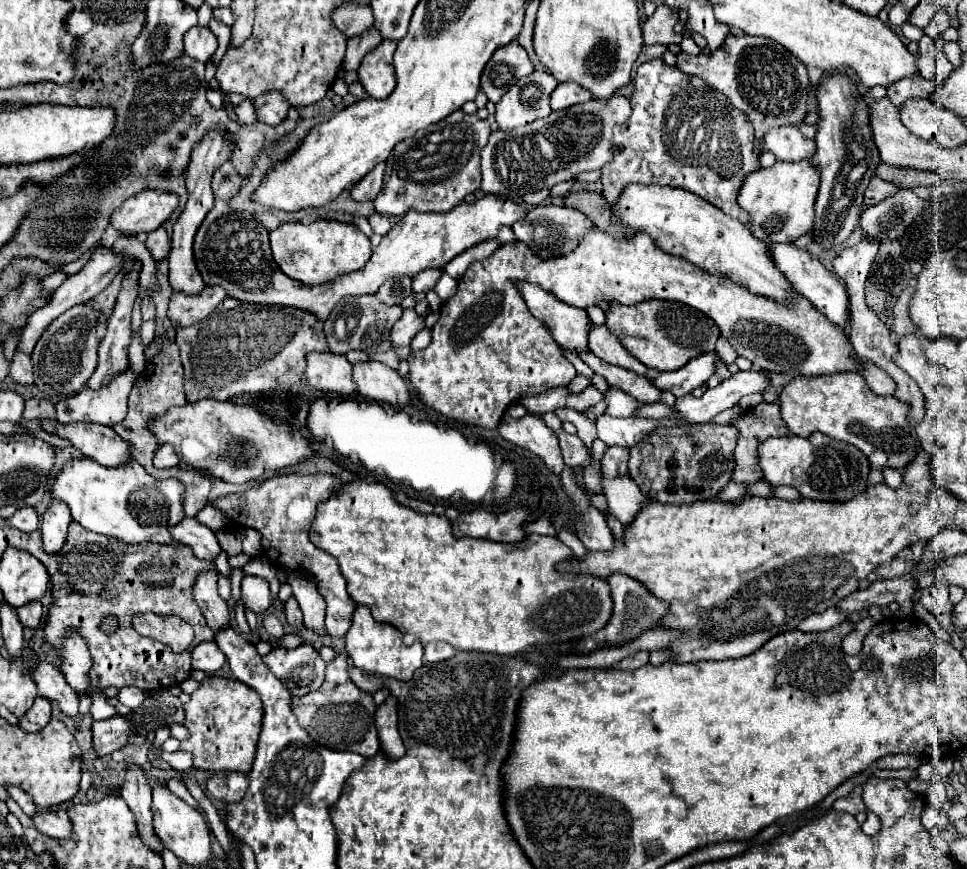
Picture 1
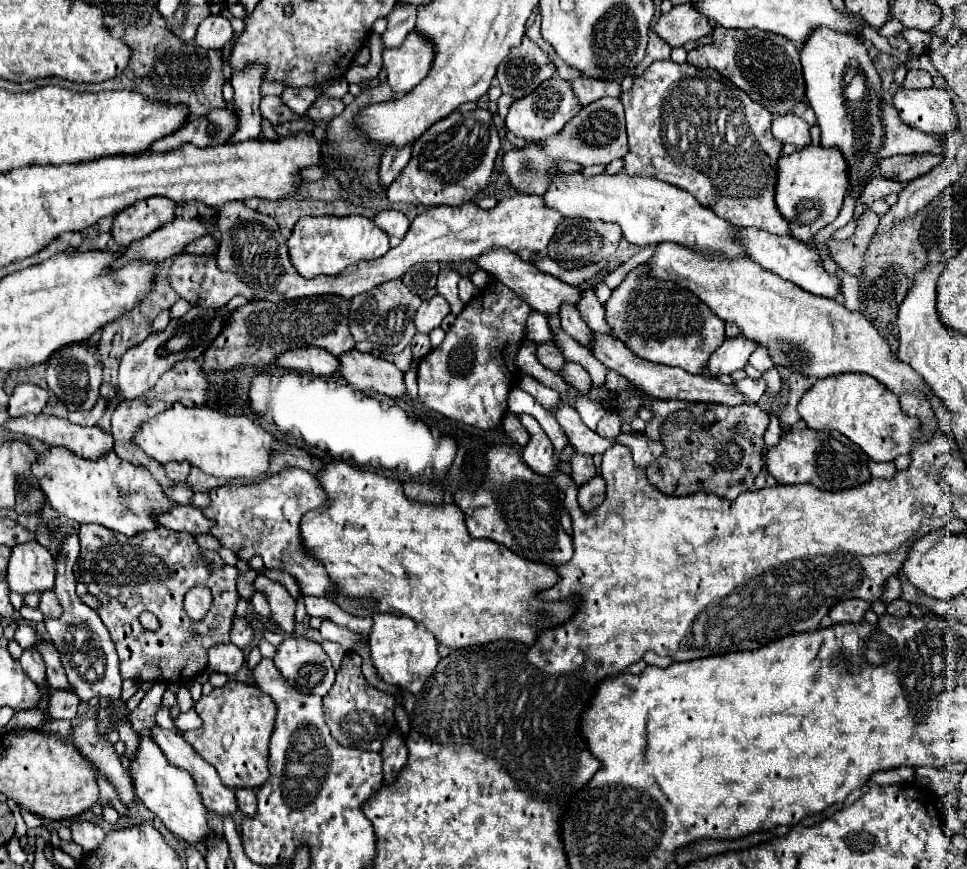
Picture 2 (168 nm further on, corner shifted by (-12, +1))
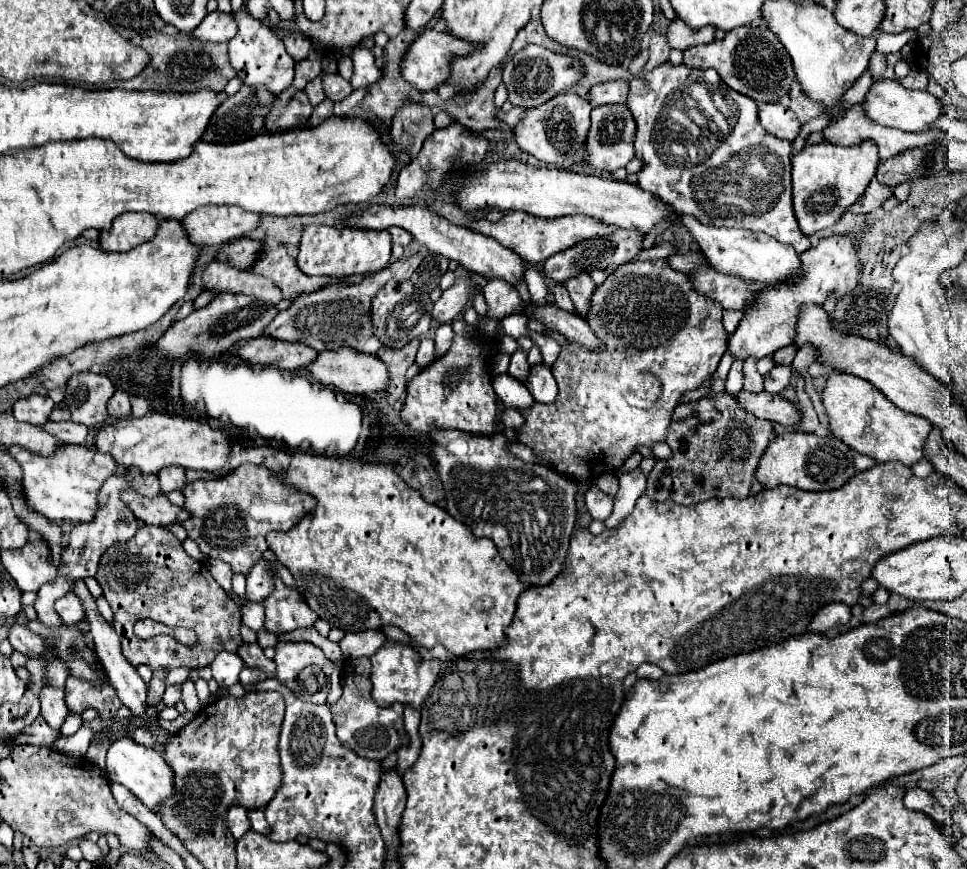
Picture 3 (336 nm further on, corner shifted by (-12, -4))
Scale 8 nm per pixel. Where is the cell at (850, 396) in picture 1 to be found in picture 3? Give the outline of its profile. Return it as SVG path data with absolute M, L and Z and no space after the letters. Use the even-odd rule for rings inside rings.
M832 373L822 391L822 405L834 437L844 441L854 451L868 455L878 463L900 461L908 467L922 459L922 447L932 429L932 423L920 415L904 413L894 403L890 403L872 383L854 375Z

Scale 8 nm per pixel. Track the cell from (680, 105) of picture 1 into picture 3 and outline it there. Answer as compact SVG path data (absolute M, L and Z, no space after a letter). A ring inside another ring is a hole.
M664 63L650 73L630 81L628 109L636 121L636 157L642 161L638 185L668 201L680 215L692 215L704 225L738 227L760 231L780 243L792 245L798 253L810 247L810 237L800 233L792 213L790 155L792 143L772 137L760 123L758 103L738 91L728 91L714 69L690 69L686 65ZM666 141L678 141L686 151L666 151Z

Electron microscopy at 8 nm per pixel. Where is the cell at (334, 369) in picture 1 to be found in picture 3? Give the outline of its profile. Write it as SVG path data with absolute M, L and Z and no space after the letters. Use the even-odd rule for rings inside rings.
M256 337L252 341L240 341L240 345L234 347L234 351L252 365L270 365L276 369L286 371L298 371L306 369L316 361L318 351L300 345L300 343L284 343L284 341L272 341L268 337Z

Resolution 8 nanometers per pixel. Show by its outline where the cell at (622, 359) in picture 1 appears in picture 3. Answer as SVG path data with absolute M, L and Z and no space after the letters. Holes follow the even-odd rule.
M580 275L580 277L572 277L568 283L566 283L566 289L570 293L570 299L574 301L574 307L576 307L576 313L580 317L586 317L588 311L590 311L590 299L592 299L592 291L596 289L594 281L590 279L590 275Z

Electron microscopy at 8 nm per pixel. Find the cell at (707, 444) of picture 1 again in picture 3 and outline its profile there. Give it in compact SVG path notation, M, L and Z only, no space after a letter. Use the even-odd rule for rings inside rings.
M728 393L678 405L666 435L672 455L668 459L656 459L654 469L648 473L646 495L656 501L674 501L678 505L696 505L712 497L746 499L760 457L772 435L774 429L770 421L744 413Z

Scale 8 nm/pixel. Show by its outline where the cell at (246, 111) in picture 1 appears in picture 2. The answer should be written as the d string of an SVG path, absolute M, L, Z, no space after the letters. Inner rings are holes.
M264 96L262 98L262 104L260 104L260 112L274 126L294 120L294 112L280 100L280 96Z

